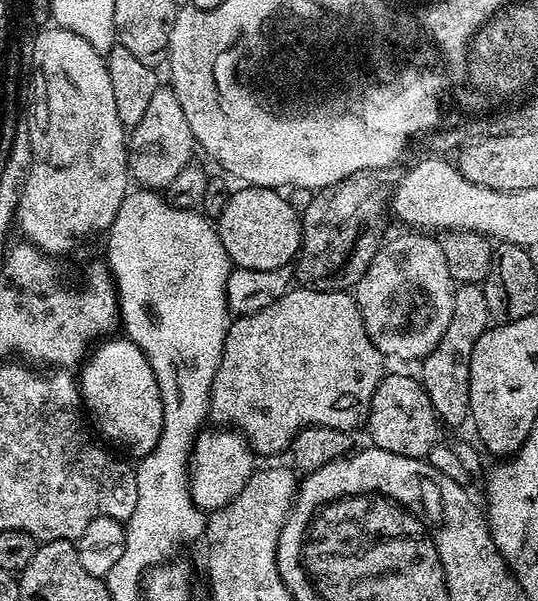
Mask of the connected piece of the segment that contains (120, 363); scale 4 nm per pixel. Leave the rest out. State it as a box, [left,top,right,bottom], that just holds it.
[77,339,161,458]

